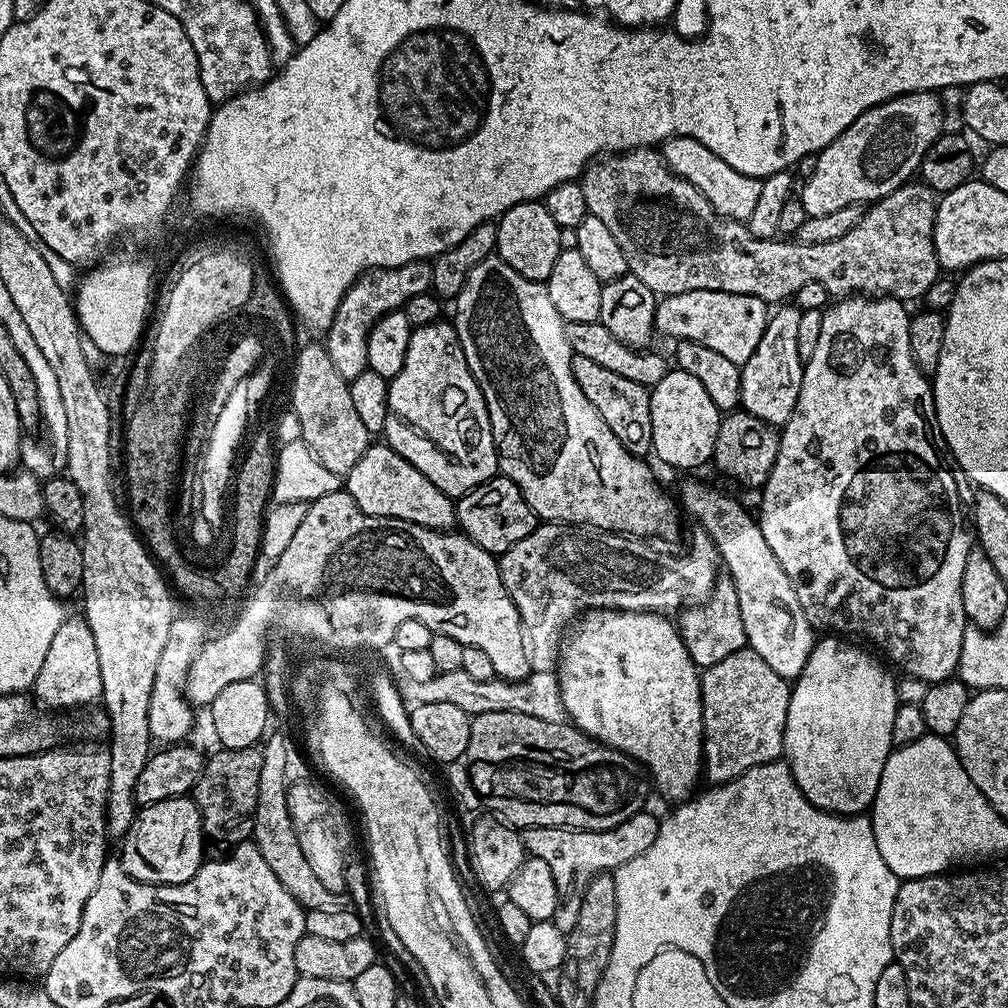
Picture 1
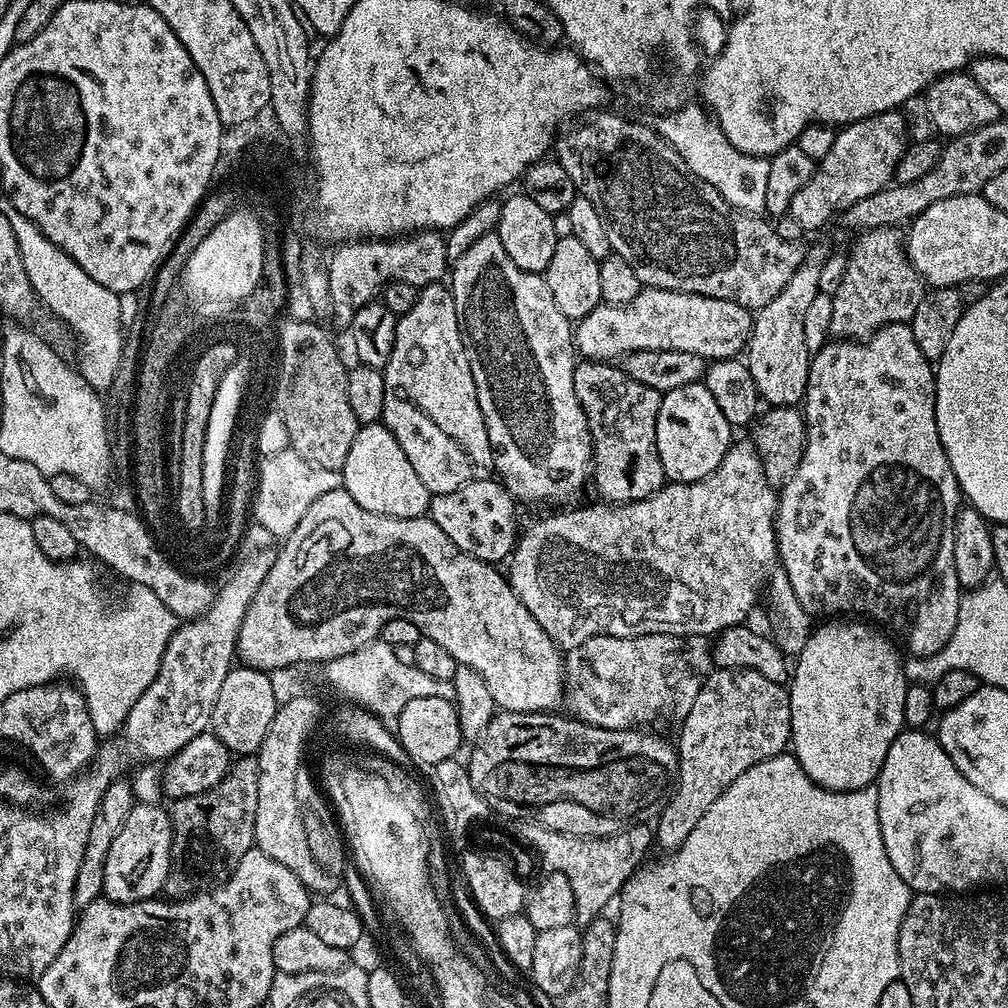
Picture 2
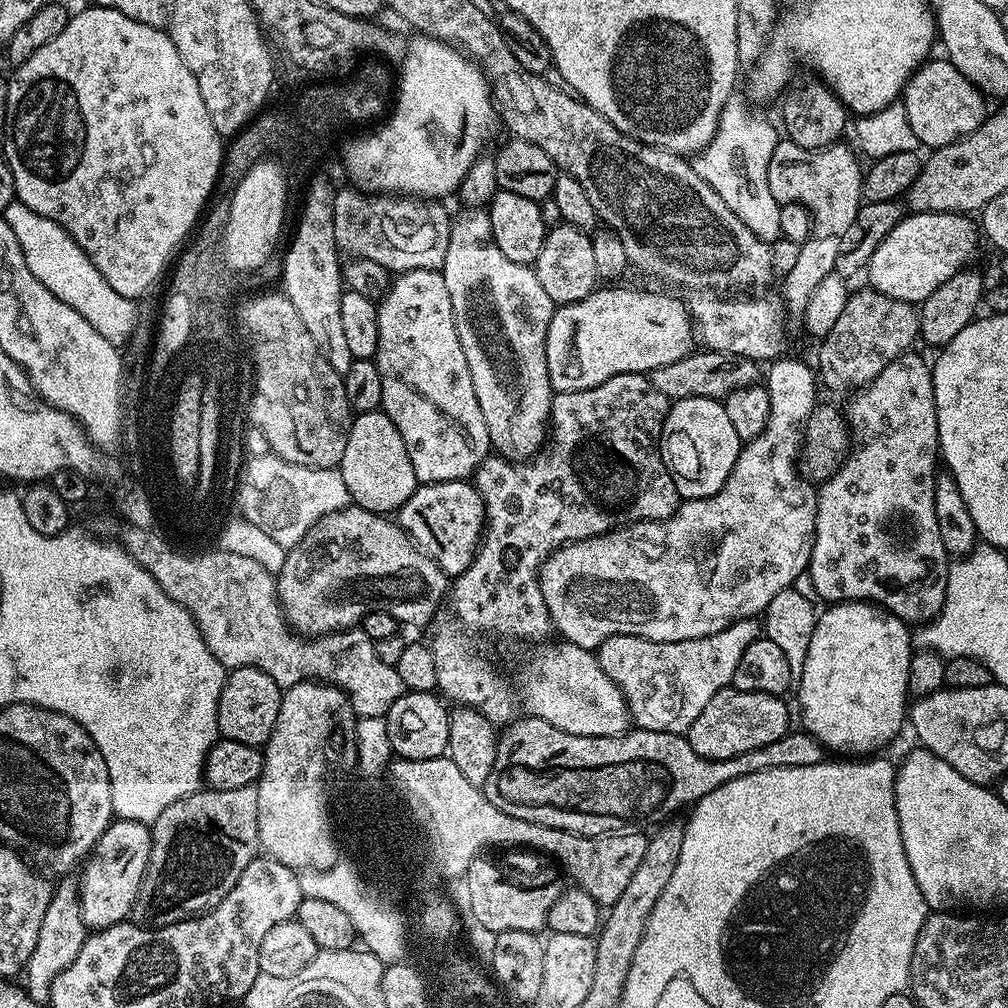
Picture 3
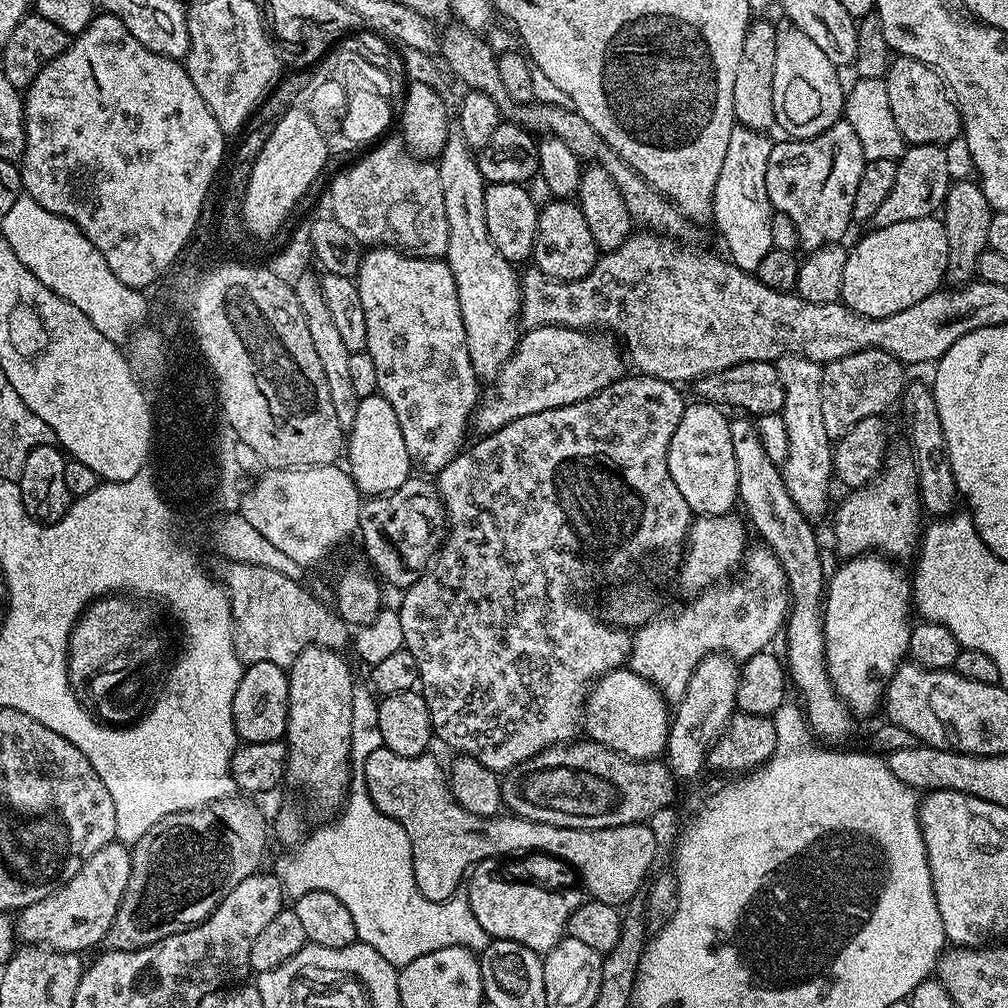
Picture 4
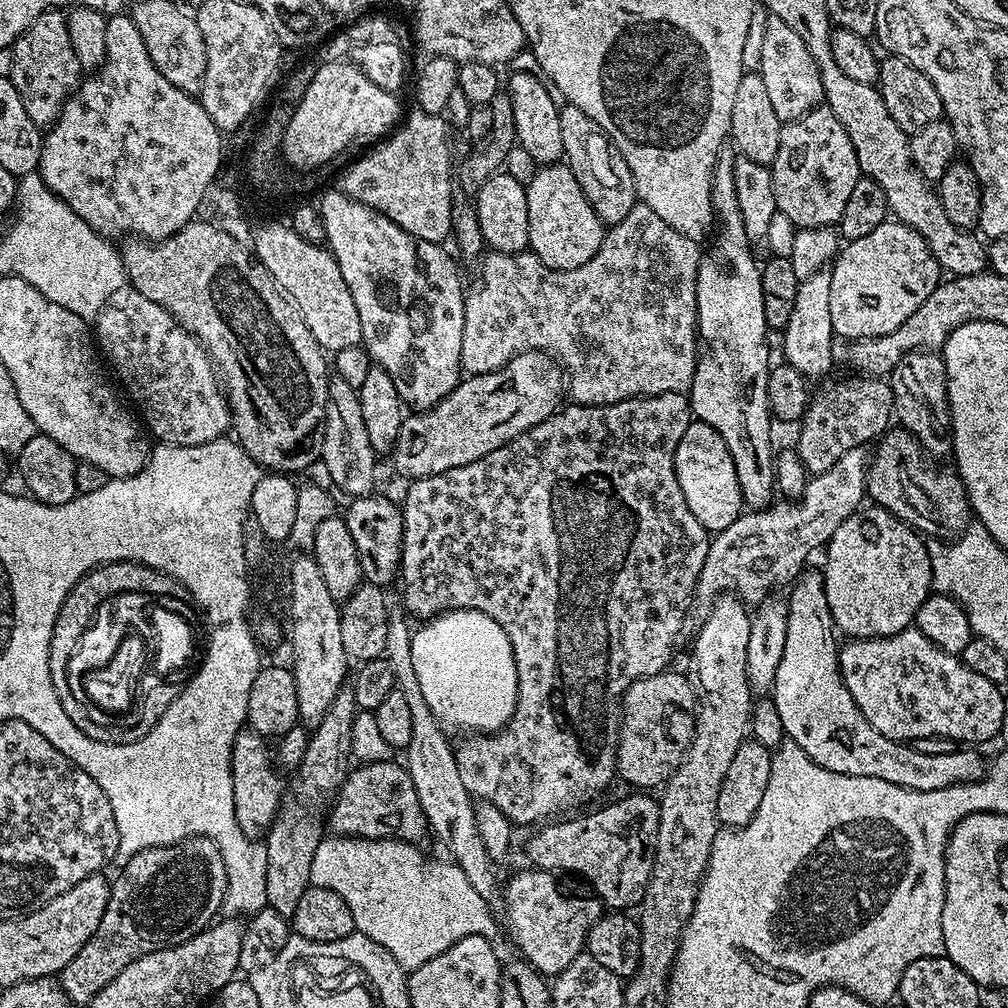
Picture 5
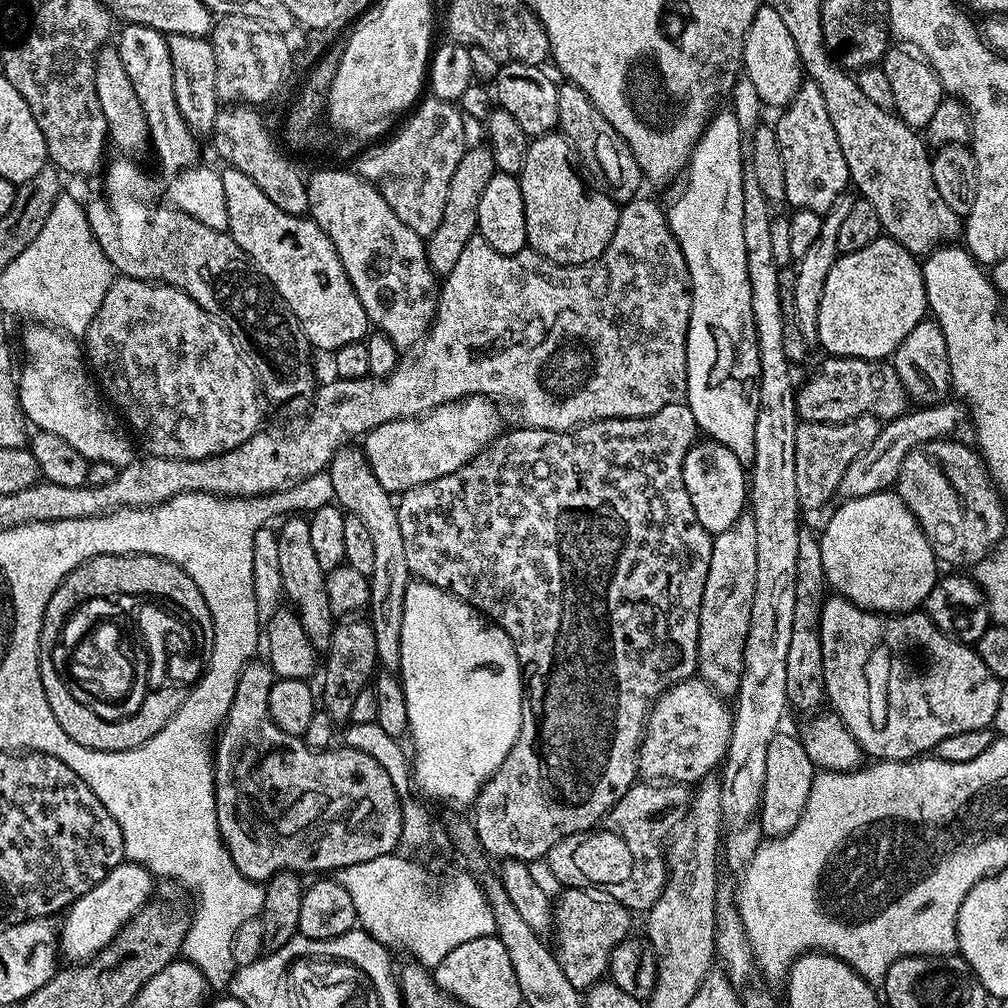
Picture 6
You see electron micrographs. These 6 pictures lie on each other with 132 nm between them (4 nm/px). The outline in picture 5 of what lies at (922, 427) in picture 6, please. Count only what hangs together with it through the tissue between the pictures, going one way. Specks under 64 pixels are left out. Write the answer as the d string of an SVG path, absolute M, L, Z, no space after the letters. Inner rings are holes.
M867 447L846 450L846 454L842 454L842 458L834 462L834 466L830 466L830 470L815 473L814 482L808 483L806 490L802 490L799 500L788 501L782 498L773 501L766 509L743 511L726 530L711 537L706 562L696 583L695 595L715 598L723 592L735 590L745 605L755 606L771 595L774 586L795 581L805 569L805 562L812 550L823 549L834 538L834 530L838 530L838 526L842 526L846 518L860 511L866 500L869 463L870 452Z

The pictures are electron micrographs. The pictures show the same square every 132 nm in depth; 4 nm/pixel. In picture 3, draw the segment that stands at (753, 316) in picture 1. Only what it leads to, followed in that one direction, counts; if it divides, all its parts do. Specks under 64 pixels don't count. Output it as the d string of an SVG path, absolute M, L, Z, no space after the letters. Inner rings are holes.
M600 286L578 302L559 305L546 334L546 366L553 393L590 390L618 374L651 374L658 366L670 366L694 351L694 325L687 303L664 292L639 292L636 288Z

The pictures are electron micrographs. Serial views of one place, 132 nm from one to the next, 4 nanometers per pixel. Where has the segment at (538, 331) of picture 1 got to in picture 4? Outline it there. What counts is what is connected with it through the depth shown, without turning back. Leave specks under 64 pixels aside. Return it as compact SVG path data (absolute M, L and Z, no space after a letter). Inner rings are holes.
M459 130L448 133L448 141L438 157L438 167L442 178L442 198L446 202L446 222L450 230L448 255L450 270L454 274L454 286L458 290L458 306L462 310L462 326L468 339L470 362L481 381L491 381L501 366L512 357L518 343L517 320L520 315L520 276L515 272L513 261L502 258L486 230L484 213L484 190L486 182L476 165L476 156L468 149Z

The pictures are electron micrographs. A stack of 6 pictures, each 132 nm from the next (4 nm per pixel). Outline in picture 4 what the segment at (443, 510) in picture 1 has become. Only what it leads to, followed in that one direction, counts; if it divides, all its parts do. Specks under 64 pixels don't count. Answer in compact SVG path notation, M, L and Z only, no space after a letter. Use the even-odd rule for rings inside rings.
M384 396L357 399L354 426L346 436L346 460L347 456L346 471L357 490L368 498L398 490L413 475L414 465L406 450L406 438L402 438L402 426L398 426L398 414L394 414L394 406Z

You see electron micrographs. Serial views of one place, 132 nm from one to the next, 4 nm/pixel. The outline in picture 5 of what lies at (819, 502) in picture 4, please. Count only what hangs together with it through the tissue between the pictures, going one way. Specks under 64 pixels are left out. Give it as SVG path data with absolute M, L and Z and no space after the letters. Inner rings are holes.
M828 268L810 274L810 278L800 281L798 294L794 294L794 310L790 310L790 322L782 330L784 336L783 359L798 374L806 378L824 376L832 368L832 340L834 333L830 322L830 278Z

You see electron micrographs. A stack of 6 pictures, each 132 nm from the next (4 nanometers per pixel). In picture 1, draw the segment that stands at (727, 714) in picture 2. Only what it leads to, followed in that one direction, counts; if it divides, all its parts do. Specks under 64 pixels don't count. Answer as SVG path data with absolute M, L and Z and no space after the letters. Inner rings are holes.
M745 646L730 658L703 669L700 693L704 723L702 772L712 783L709 785L728 784L746 770L779 761L785 755L784 731L792 690L789 681L774 674L753 648Z

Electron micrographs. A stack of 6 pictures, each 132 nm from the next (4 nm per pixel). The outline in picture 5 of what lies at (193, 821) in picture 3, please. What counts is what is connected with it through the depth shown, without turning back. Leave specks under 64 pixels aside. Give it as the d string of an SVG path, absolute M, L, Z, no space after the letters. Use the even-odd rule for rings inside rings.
M189 836L176 844L142 850L134 854L134 858L130 858L119 871L116 881L111 881L106 910L102 914L102 922L98 922L98 930L94 930L86 946L82 946L82 950L78 950L78 954L74 954L74 958L70 958L68 965L58 974L60 989L76 1006L91 1005L94 994L112 982L122 969L130 966L130 962L154 950L186 942L201 932L217 919L224 906L224 892L228 888L226 866L216 841L206 836Z

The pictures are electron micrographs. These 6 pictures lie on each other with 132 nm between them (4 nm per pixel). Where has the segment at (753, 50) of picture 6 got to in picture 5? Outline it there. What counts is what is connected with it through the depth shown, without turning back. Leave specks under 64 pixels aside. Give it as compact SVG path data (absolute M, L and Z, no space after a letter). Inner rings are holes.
M771 14L766 18L759 73L773 103L774 114L777 114L782 124L797 120L823 103L821 75L818 74L814 58L810 57L810 50L790 26Z

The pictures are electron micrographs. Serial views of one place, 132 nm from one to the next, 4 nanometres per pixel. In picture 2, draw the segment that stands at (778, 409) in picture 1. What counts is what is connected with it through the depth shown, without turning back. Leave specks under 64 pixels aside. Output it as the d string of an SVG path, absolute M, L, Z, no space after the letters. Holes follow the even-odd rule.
M809 251L790 282L786 282L779 294L755 313L752 336L746 349L746 363L750 378L754 378L754 386L758 386L758 394L765 405L787 408L799 405L804 399L810 353L806 346L806 334L802 334L802 321L810 302L814 302L814 298L820 293L821 260L822 256Z

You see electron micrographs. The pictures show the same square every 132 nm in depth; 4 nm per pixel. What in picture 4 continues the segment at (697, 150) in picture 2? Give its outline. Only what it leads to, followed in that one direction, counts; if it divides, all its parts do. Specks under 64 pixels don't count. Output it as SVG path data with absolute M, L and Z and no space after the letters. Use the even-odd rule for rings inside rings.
M733 127L730 146L726 146L726 159L722 162L722 172L718 174L712 199L712 220L728 247L727 259L743 272L753 274L758 270L758 262L762 262L772 248L770 222L774 209L766 194L766 166L773 141L768 138L762 132Z

